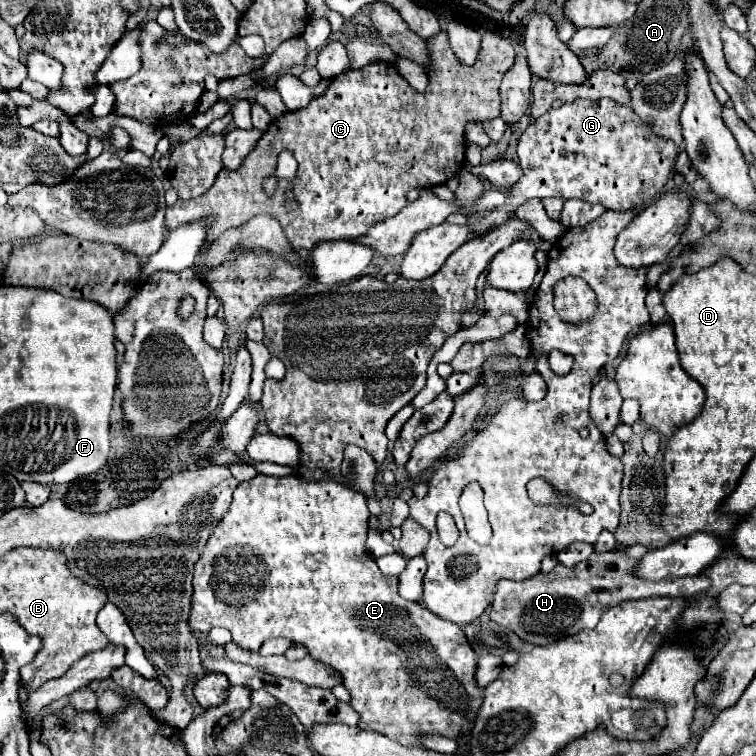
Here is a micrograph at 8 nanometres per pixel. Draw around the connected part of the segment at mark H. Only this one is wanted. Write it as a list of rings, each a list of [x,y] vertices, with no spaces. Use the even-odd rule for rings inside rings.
[[[615,548],[605,554],[593,552],[587,562],[579,562],[573,568],[567,568],[565,564],[557,562],[557,566],[551,572],[537,572],[535,576],[523,582],[499,580],[491,604],[491,620],[511,628],[529,644],[541,644],[541,640],[547,638],[553,644],[565,636],[579,634],[585,628],[595,628],[601,614],[623,600],[651,596],[695,598],[697,594],[707,592],[711,586],[711,580],[705,574],[649,582],[637,576],[637,568],[639,560],[631,558],[623,548]]]

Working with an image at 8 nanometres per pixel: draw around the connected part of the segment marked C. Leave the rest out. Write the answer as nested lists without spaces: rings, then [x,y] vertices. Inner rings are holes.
[[[442,31],[437,36],[429,38],[427,46],[432,57],[431,64],[427,66],[429,86],[425,92],[417,92],[415,88],[411,88],[407,80],[397,72],[397,68],[391,68],[385,62],[373,62],[365,68],[349,68],[337,74],[333,80],[329,80],[325,94],[315,96],[307,108],[287,112],[285,116],[273,120],[261,136],[261,140],[257,142],[257,146],[251,150],[251,154],[243,160],[243,164],[237,170],[223,168],[209,192],[187,202],[177,200],[175,206],[169,206],[165,212],[167,228],[173,230],[181,224],[215,216],[207,230],[205,244],[201,248],[201,256],[205,256],[205,252],[209,252],[209,244],[217,240],[221,232],[239,228],[257,214],[267,214],[275,216],[281,222],[281,228],[289,244],[293,246],[297,256],[305,260],[305,256],[309,256],[309,252],[313,252],[313,248],[321,240],[355,240],[357,236],[363,236],[373,224],[395,216],[403,206],[407,206],[407,192],[411,188],[431,188],[453,178],[457,170],[465,164],[465,126],[473,120],[485,122],[497,118],[501,112],[499,84],[503,74],[513,66],[515,50],[507,38],[495,32],[485,32],[477,64],[463,66],[449,48],[447,32]],[[285,148],[291,150],[299,162],[297,176],[291,184],[279,180],[275,192],[271,196],[265,196],[263,182],[275,174],[275,156]],[[287,188],[293,188],[299,200],[297,214],[289,214],[283,208],[283,192]]]

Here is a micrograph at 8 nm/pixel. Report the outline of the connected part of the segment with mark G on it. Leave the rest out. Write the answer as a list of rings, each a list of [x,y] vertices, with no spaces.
[[[601,98],[599,102],[575,100],[545,112],[521,134],[517,156],[523,176],[511,188],[509,200],[473,226],[473,236],[501,226],[529,198],[581,198],[615,212],[643,210],[663,194],[677,146],[673,140],[657,136],[633,108]]]

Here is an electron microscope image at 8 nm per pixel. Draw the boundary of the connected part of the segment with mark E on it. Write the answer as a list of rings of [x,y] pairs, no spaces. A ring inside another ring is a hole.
[[[257,474],[253,480],[241,482],[235,492],[233,492],[233,502],[227,510],[227,514],[221,518],[215,532],[207,540],[205,552],[195,564],[195,574],[193,574],[193,602],[191,602],[191,616],[189,616],[189,628],[195,632],[209,632],[215,626],[227,628],[233,634],[233,642],[239,648],[257,652],[259,646],[273,638],[287,638],[293,644],[301,644],[309,650],[309,656],[329,664],[335,672],[343,676],[343,686],[351,694],[351,708],[359,714],[357,726],[361,730],[375,730],[403,746],[423,746],[419,742],[419,736],[429,736],[429,734],[439,734],[447,736],[451,740],[463,740],[465,744],[469,742],[469,732],[473,730],[473,720],[477,718],[477,712],[483,704],[483,688],[475,682],[475,672],[477,672],[477,654],[473,648],[469,648],[469,642],[465,640],[463,630],[447,622],[433,612],[429,612],[425,606],[417,602],[409,602],[399,596],[399,580],[395,576],[383,576],[381,570],[377,568],[373,556],[369,556],[365,548],[365,538],[367,538],[367,520],[369,520],[369,510],[367,510],[367,500],[363,494],[353,492],[351,488],[341,486],[339,482],[331,478],[323,480],[305,480],[301,476],[287,476],[287,478],[277,478],[277,476],[267,476],[267,474]]]

